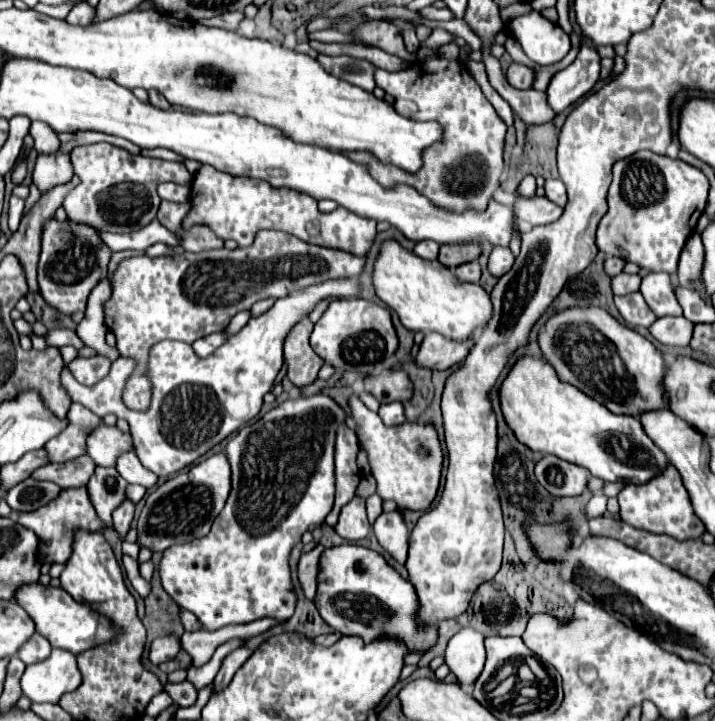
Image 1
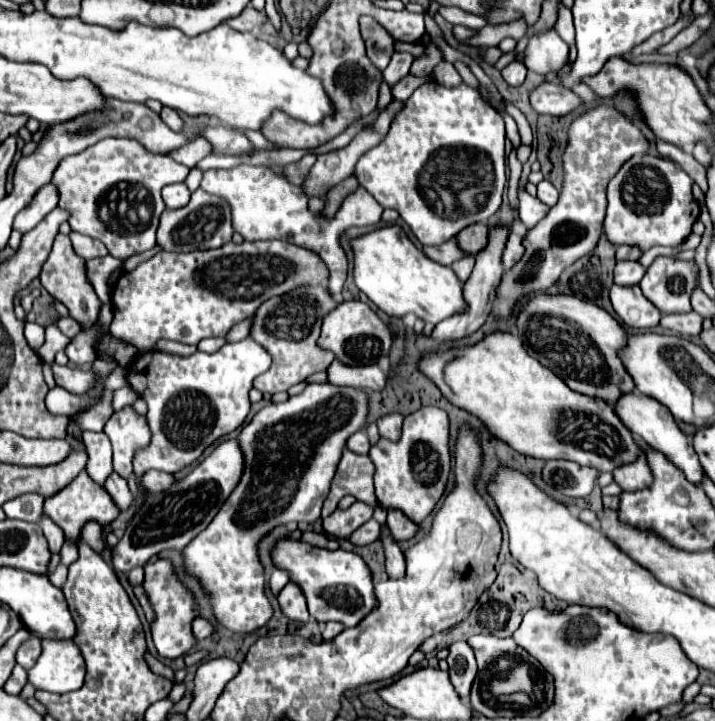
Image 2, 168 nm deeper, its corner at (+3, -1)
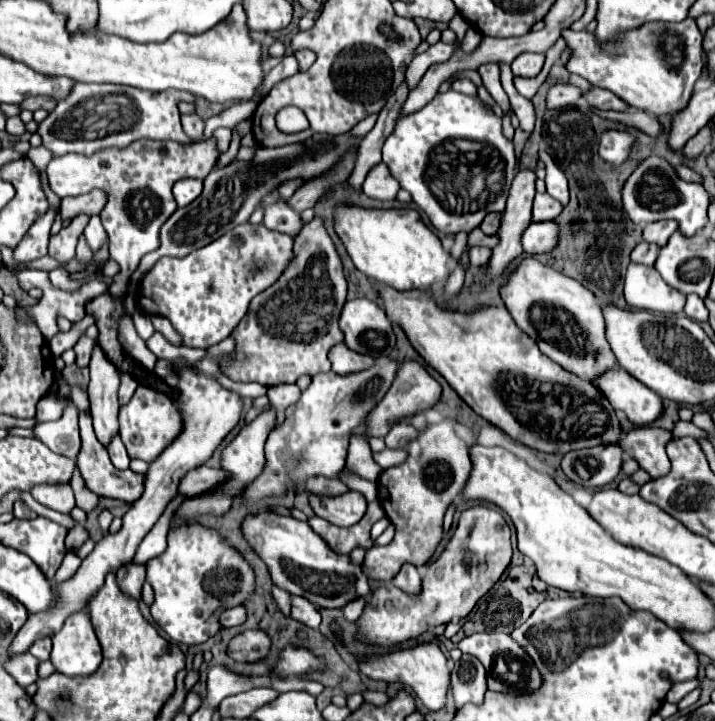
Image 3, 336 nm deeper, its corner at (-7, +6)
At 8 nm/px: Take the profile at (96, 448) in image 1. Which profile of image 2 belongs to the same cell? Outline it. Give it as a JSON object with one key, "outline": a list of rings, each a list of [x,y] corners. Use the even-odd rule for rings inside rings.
{"outline":[[[131,405],[115,411],[105,425],[105,433],[113,445],[113,463],[115,471],[121,477],[131,477],[133,457],[139,449],[145,449],[151,441],[151,429],[145,415],[135,413]]]}

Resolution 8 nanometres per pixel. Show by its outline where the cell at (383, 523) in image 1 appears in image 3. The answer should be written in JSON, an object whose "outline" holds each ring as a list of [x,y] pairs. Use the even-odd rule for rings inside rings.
{"outline":[[[403,564],[399,574],[391,580],[397,588],[403,588],[407,594],[417,594],[421,586],[421,576],[419,570],[413,564]]]}

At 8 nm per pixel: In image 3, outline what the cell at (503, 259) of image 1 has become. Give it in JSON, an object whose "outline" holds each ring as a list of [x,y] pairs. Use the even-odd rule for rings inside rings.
{"outline":[[[531,222],[521,236],[521,244],[523,244],[523,252],[529,256],[549,252],[557,244],[557,224]]]}

